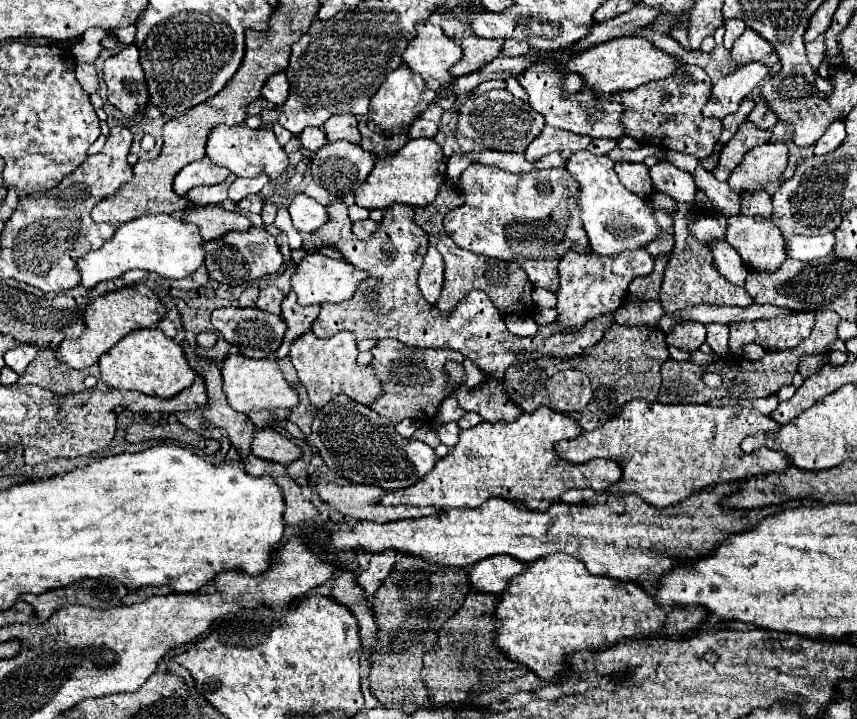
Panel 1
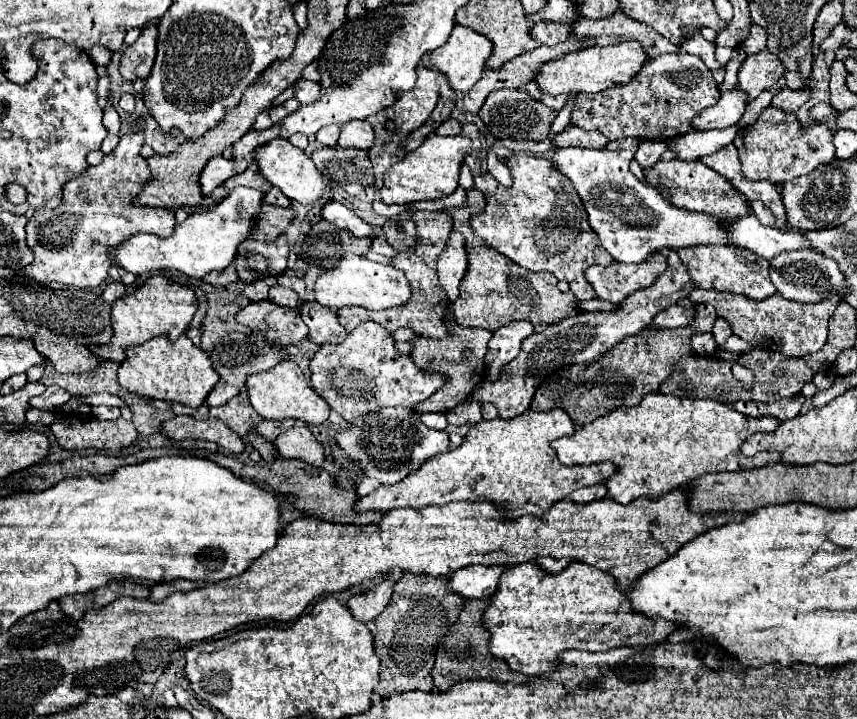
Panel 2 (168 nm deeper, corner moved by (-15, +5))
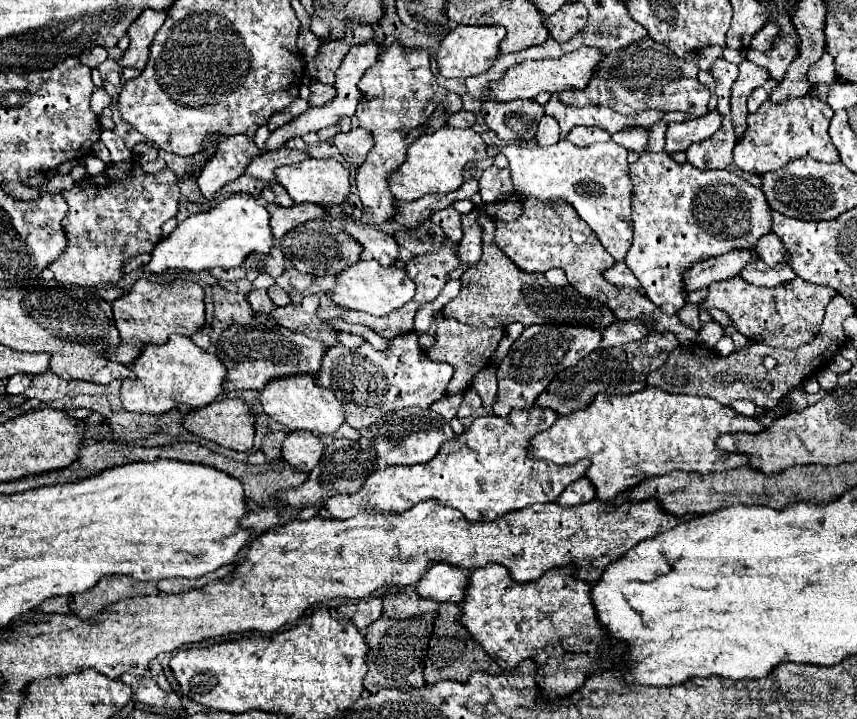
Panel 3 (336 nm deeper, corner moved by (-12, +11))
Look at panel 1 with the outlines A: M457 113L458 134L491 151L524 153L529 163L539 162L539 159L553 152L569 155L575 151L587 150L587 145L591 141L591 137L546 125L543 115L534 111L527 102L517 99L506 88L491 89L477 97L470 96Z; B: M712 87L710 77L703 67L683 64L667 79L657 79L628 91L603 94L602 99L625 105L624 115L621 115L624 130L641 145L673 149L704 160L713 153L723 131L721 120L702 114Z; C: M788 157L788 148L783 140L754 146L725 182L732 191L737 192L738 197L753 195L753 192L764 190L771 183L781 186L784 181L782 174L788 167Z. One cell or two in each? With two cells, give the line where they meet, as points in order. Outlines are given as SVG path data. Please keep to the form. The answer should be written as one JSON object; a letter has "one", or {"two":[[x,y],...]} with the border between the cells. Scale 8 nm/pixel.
{"A":{"two":[[546,125],[535,139],[524,152]]},"B":"one","C":"one"}

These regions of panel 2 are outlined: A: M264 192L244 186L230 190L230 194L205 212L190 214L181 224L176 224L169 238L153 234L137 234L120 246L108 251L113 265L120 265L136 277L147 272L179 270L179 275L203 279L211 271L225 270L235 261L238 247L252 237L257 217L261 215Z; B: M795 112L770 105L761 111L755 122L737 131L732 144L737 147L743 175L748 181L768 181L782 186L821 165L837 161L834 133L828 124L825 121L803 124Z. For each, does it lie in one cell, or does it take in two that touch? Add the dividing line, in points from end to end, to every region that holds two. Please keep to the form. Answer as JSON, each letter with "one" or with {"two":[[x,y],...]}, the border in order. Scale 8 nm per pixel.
{"A":"one","B":"one"}

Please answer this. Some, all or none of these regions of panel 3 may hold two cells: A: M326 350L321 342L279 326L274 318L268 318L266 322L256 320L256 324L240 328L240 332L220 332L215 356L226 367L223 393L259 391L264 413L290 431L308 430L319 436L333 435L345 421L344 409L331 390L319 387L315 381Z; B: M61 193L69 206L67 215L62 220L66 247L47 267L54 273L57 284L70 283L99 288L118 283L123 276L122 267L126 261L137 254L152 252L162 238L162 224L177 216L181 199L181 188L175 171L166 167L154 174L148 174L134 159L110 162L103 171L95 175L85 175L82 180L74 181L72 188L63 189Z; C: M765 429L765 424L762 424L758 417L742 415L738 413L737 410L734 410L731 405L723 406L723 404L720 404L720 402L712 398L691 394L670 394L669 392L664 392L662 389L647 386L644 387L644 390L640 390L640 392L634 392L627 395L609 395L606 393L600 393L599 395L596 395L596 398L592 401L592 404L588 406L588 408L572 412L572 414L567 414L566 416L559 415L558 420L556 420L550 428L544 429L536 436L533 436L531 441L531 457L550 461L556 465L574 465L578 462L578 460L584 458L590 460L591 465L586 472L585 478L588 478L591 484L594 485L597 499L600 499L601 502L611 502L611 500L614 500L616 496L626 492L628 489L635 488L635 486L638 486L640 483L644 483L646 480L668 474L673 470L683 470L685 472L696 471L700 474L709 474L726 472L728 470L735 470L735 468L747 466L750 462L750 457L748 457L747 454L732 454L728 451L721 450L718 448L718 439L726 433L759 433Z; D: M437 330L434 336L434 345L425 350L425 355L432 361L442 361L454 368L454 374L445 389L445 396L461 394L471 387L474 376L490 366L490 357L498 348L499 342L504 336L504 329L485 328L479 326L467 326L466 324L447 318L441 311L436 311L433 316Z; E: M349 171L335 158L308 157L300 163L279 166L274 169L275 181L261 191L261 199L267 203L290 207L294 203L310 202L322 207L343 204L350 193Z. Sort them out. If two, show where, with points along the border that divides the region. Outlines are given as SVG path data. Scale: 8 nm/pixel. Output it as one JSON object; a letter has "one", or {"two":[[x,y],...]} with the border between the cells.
{"A":{"two":[[314,375],[301,372],[273,376],[258,390]]},"B":"one","C":"one","D":"one","E":{"two":[[275,181],[286,192],[295,202]]}}

